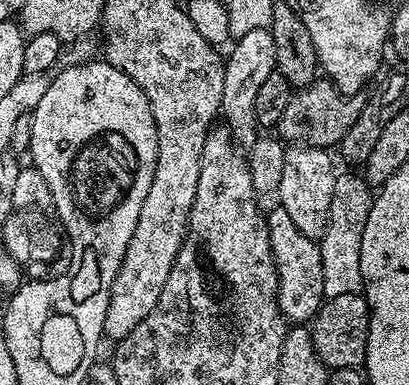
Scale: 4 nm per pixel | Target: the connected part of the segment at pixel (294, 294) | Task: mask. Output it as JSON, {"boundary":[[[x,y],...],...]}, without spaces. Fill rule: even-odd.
{"boundary":[[[281,207],[266,213],[269,244],[277,266],[277,302],[284,318],[292,325],[303,326],[314,321],[325,299],[322,290],[321,250],[316,241],[297,230],[293,218]]]}

